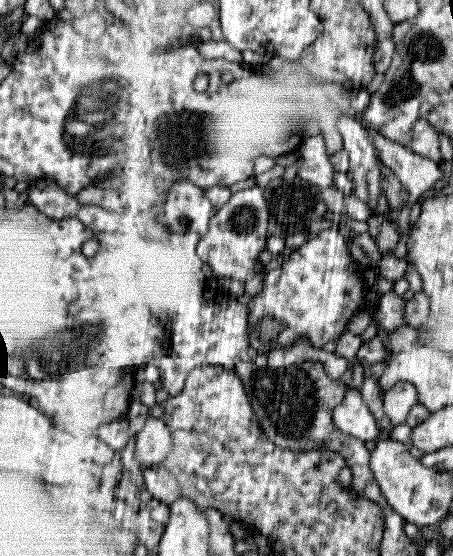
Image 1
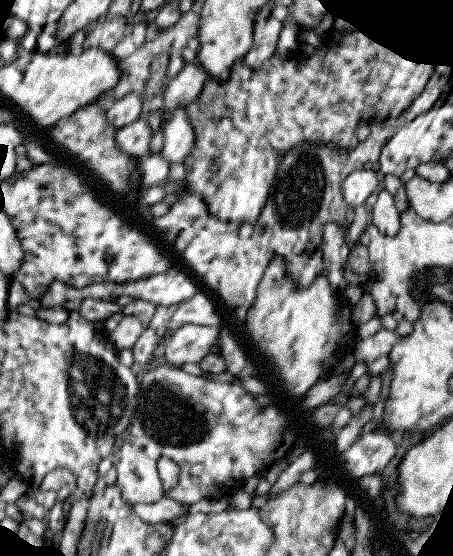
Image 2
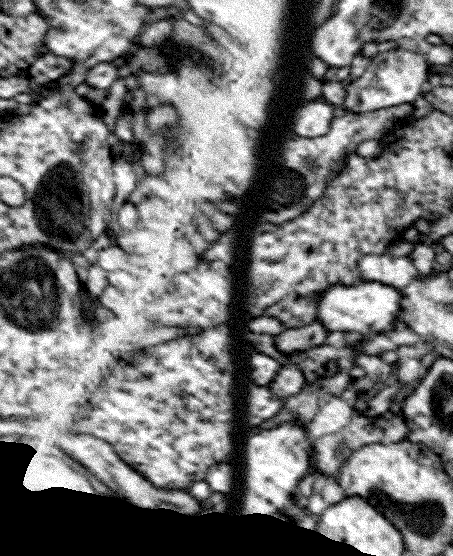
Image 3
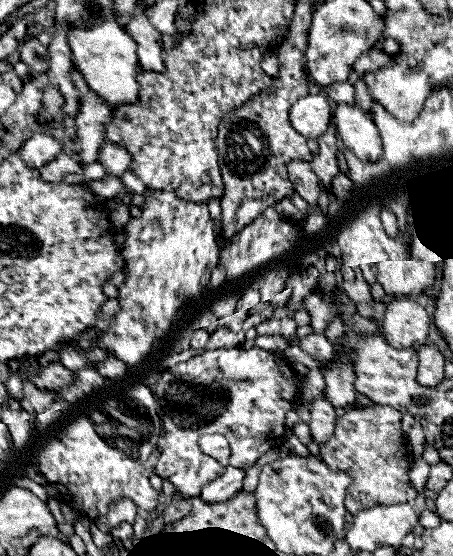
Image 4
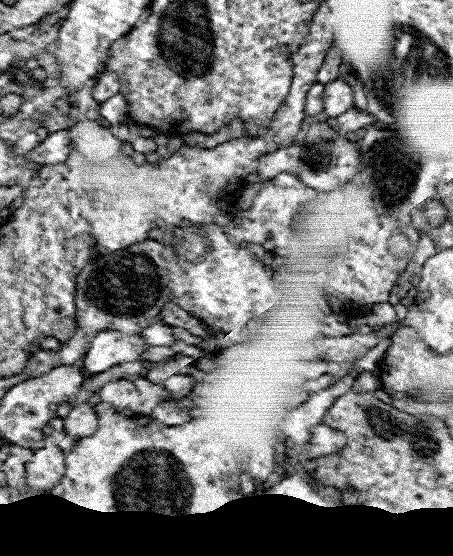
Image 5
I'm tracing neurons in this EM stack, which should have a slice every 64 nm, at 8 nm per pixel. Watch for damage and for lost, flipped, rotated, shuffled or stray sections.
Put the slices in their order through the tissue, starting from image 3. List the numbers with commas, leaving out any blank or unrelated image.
3, 4, 2, 1, 5

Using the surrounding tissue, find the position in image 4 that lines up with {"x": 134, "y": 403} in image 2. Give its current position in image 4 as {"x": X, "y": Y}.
{"x": 156, "y": 409}

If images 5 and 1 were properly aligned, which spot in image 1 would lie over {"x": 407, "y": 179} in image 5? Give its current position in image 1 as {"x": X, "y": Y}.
{"x": 194, "y": 121}

